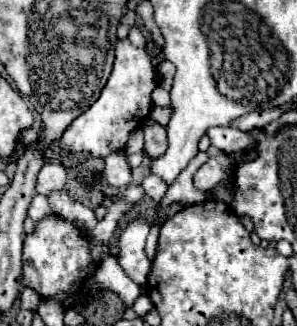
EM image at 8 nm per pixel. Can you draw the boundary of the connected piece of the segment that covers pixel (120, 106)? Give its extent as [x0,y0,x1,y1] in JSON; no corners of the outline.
[60,42,156,158]

